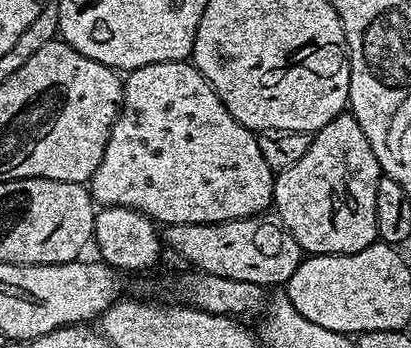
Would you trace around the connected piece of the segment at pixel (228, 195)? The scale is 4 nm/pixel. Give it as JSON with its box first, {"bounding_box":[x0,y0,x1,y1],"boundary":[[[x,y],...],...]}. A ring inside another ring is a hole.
{"bounding_box":[90,60,274,225],"boundary":[[[182,60],[158,62],[133,68],[123,81],[124,98],[120,114],[110,130],[106,154],[98,162],[90,181],[93,201],[105,208],[133,208],[146,214],[157,225],[182,222],[226,222],[269,211],[272,203],[274,173],[266,166],[262,150],[258,150],[257,133],[242,126],[226,110],[212,83],[196,69],[195,64]]]}

